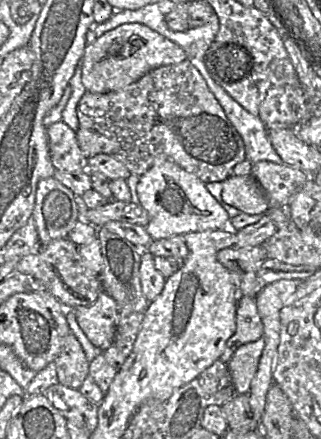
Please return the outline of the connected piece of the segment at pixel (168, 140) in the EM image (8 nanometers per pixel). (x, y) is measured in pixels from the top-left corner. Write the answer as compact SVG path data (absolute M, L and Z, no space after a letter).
M187 59L177 65L156 68L119 91L86 91L77 105L77 117L79 128L76 137L86 159L107 154L138 176L145 174L155 162L169 160L204 183L223 182L231 177L237 164L246 160L241 135L229 121L202 75Z

